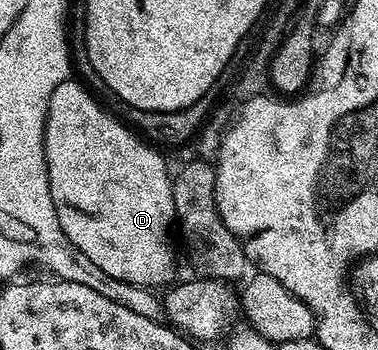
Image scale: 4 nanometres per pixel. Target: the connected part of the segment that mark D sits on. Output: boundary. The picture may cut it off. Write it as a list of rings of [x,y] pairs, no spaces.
[[[74,82],[56,85],[52,101],[48,101],[44,129],[48,181],[52,201],[56,205],[56,217],[60,217],[60,229],[64,229],[68,241],[72,241],[72,245],[76,245],[76,249],[80,249],[88,261],[104,269],[108,277],[116,277],[116,281],[128,281],[128,285],[165,288],[176,279],[174,243],[170,240],[170,227],[172,231],[176,223],[172,171],[166,168],[161,150],[135,134],[125,122],[122,124],[108,112],[102,111],[101,105],[80,84]]]

